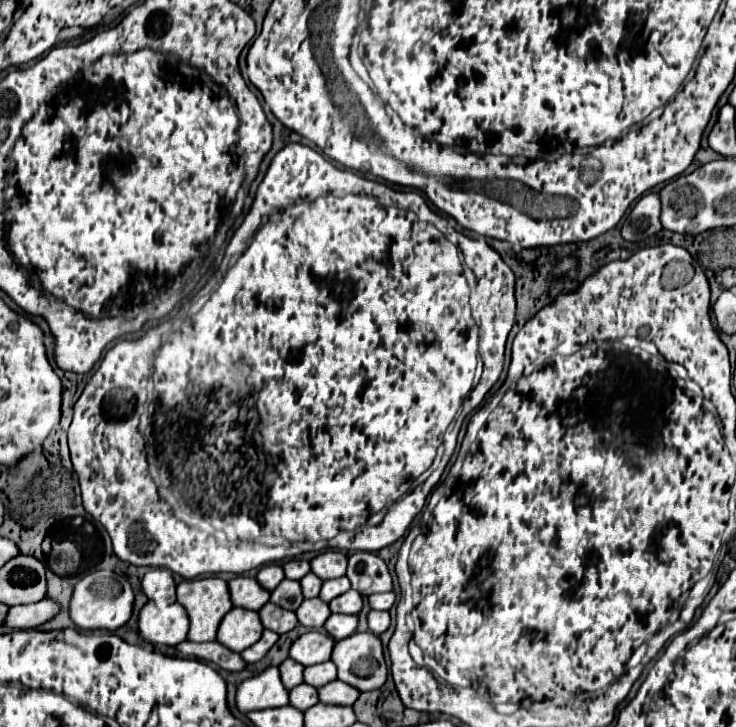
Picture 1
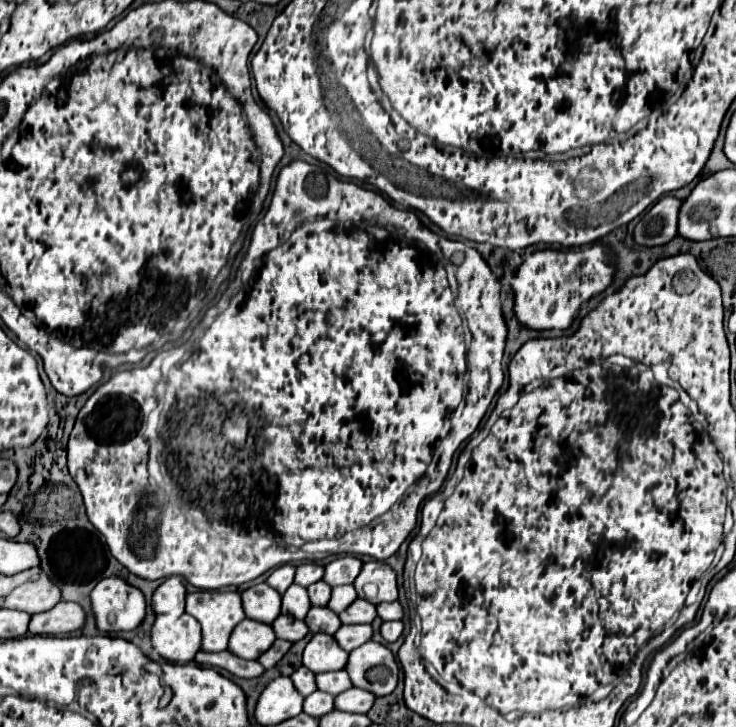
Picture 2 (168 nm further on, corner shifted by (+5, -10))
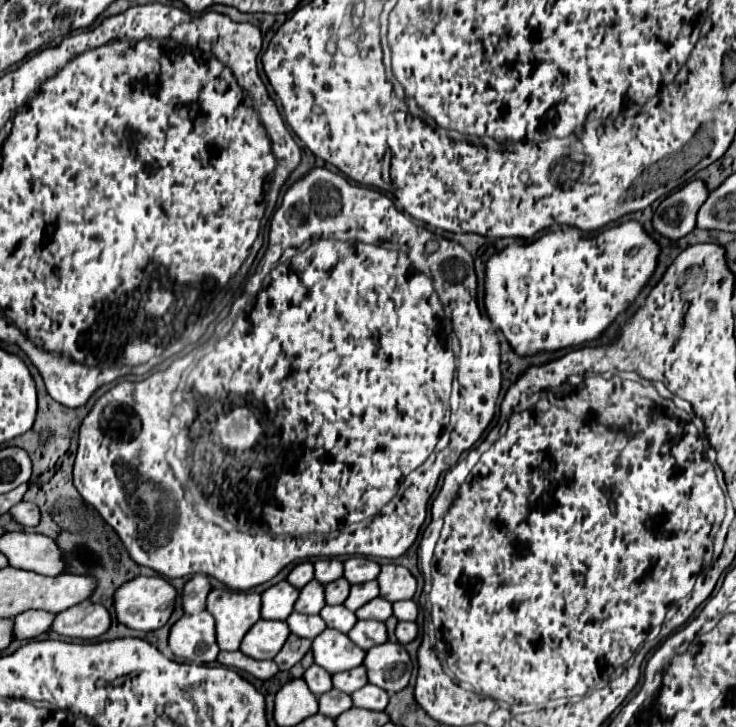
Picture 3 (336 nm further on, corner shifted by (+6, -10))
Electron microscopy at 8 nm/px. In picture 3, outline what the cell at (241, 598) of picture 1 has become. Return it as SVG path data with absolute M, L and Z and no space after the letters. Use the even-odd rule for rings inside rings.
M280 581L280 583L272 585L272 587L268 587L262 593L260 617L262 619L284 621L292 613L294 599L298 599L298 589L294 589L288 581Z

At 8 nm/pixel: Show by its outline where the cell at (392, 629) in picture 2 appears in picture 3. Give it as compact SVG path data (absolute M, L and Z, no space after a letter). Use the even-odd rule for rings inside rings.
M398 621L394 633L396 633L396 639L398 639L402 645L406 645L406 643L410 643L410 641L416 637L418 627L416 627L416 623L410 623L410 621Z

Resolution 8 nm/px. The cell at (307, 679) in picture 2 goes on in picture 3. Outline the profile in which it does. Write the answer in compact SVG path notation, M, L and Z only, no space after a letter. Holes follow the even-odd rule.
M318 665L308 667L302 679L306 681L308 689L310 689L314 695L322 695L324 691L330 691L330 689L332 689L332 687L330 687L330 673L324 671L324 669L318 667Z

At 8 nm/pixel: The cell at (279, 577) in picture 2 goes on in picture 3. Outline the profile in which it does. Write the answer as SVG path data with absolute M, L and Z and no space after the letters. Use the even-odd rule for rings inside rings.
M304 561L304 563L294 565L294 569L286 577L286 581L290 581L290 585L294 585L298 589L302 589L312 579L314 579L314 567L312 567L310 561Z

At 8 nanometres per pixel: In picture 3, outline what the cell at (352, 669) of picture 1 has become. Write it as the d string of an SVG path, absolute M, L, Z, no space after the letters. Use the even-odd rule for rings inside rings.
M382 643L366 651L364 663L368 683L396 693L402 691L412 675L412 661L400 643Z

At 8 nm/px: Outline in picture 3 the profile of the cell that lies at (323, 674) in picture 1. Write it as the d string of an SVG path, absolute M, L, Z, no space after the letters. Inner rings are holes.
M362 665L354 667L350 671L332 675L332 687L342 693L354 693L356 689L360 689L364 685L366 685L366 669Z

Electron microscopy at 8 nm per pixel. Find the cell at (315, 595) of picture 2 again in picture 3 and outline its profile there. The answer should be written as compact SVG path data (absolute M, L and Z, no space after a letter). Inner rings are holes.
M336 579L332 583L326 583L324 585L326 605L340 605L340 603L344 603L344 599L348 597L348 589L350 589L350 585L346 585L346 579Z

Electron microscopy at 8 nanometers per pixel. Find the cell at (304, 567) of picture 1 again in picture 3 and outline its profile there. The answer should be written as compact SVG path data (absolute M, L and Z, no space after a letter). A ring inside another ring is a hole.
M318 559L314 563L314 571L316 571L318 583L334 581L334 579L342 577L342 561L338 561L338 559Z

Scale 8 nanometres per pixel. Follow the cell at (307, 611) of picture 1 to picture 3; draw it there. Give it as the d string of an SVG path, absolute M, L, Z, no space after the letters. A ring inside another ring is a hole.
M326 605L322 611L320 611L320 617L326 621L328 627L332 629L338 629L342 633L348 633L354 623L356 623L356 615L352 611L348 611L344 605Z

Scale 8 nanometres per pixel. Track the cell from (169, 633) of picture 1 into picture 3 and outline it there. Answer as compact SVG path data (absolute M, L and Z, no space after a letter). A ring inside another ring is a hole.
M206 611L196 615L182 615L168 633L170 651L178 659L192 663L212 663L218 655L214 639L214 619Z

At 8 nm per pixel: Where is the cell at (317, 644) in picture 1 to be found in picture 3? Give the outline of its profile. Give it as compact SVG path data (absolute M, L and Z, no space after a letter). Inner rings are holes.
M324 629L312 641L314 663L326 669L328 673L340 673L362 665L364 651L356 647L344 633L334 629Z

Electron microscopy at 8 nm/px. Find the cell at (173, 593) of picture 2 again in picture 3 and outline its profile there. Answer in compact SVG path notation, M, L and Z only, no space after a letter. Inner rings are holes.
M206 575L190 577L180 591L180 601L182 601L184 613L204 611L204 601L206 601L206 595L208 595L210 589L212 589L210 587L210 577L206 577Z

